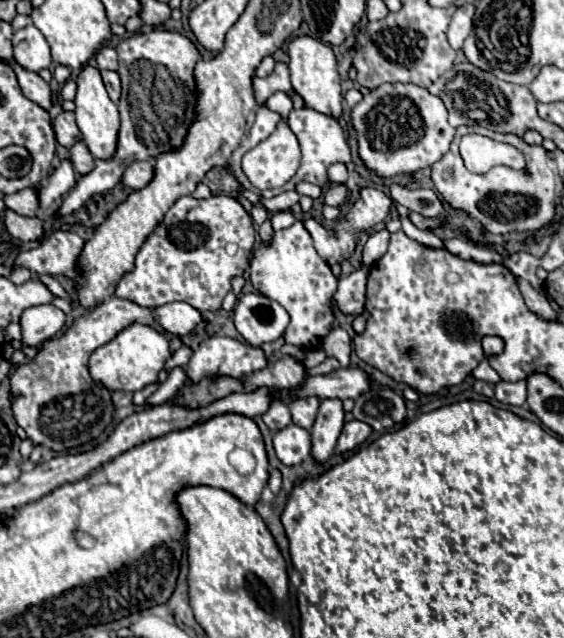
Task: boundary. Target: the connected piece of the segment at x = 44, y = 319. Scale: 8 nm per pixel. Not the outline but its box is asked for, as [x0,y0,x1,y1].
[20,305,66,345]

